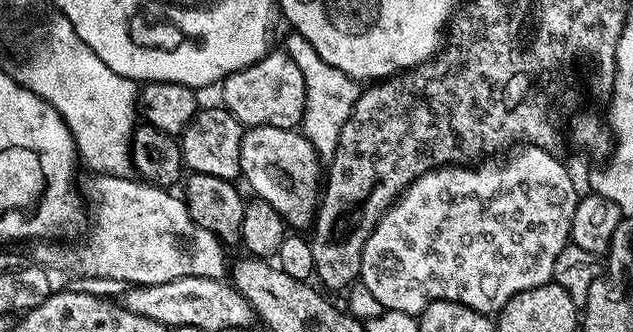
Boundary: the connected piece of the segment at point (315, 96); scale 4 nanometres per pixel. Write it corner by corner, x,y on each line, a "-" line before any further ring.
291,31
290,37
284,44
284,51
290,55
292,62
304,74
304,90
306,91
306,105
300,125
301,134
312,144
319,157
329,158
338,151
343,139
342,127
352,114
360,95
359,81
354,80
344,70
336,70
336,66
328,66
316,50
312,50
312,42
300,33

